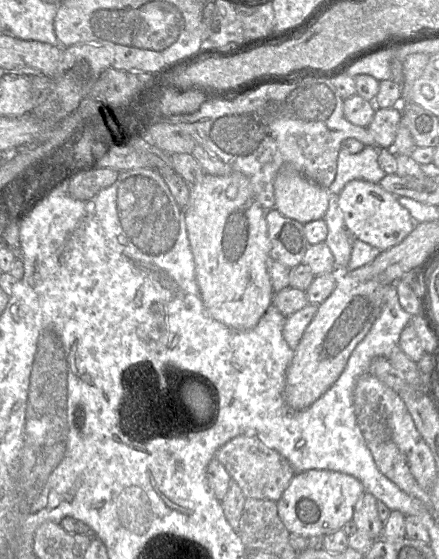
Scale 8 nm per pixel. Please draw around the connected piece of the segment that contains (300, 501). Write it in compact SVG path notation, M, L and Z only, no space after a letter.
M310 469L294 475L276 502L278 515L292 534L305 538L325 536L340 530L352 520L364 492L362 483L351 475L331 470Z

